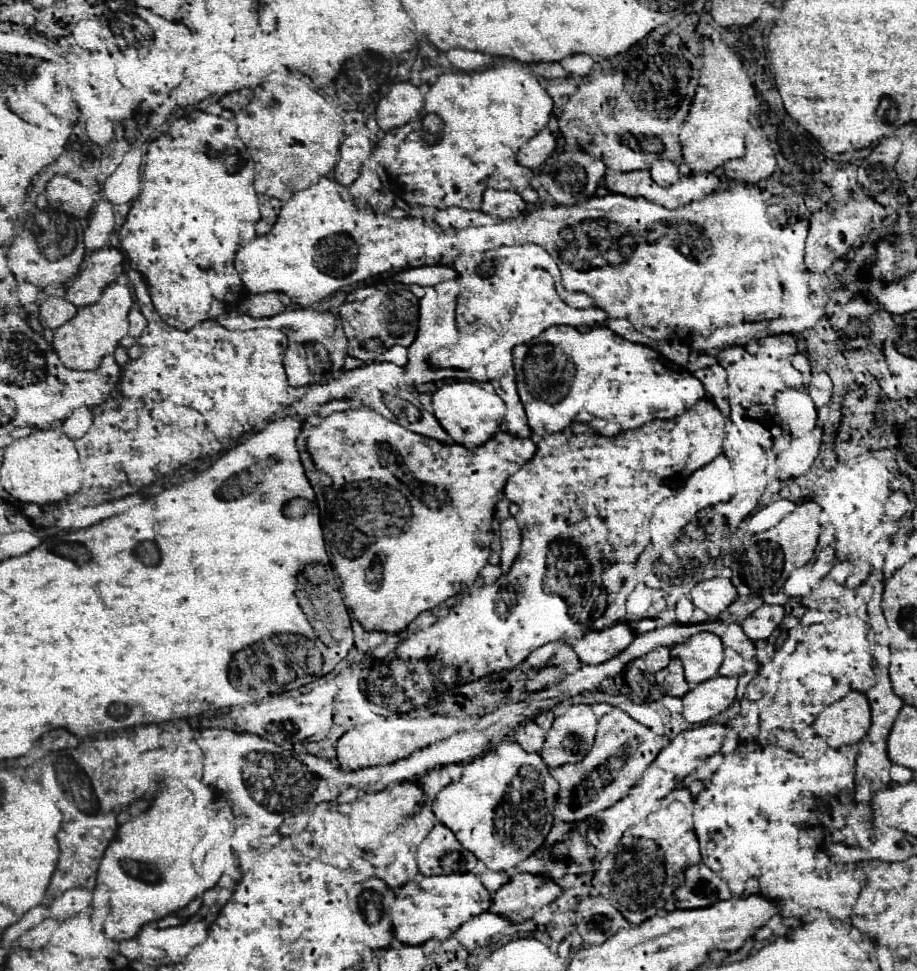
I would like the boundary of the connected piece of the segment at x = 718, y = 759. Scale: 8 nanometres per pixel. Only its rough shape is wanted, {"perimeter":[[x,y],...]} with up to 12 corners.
{"perimeter":[[720,752],[696,770],[698,780],[706,780],[720,768],[724,756]]}

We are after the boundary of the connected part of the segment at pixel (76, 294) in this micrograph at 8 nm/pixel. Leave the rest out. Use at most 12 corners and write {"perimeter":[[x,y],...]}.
{"perimeter":[[116,248],[96,250],[66,292],[82,308],[124,272]]}

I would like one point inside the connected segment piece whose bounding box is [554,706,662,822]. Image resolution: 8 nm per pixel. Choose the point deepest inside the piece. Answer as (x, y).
(623, 749)

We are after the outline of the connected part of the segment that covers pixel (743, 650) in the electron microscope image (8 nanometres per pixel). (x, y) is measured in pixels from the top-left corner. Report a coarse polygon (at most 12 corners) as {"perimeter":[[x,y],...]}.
{"perimeter":[[726,624],[720,636],[724,648],[734,650],[744,660],[754,656],[742,626]]}

